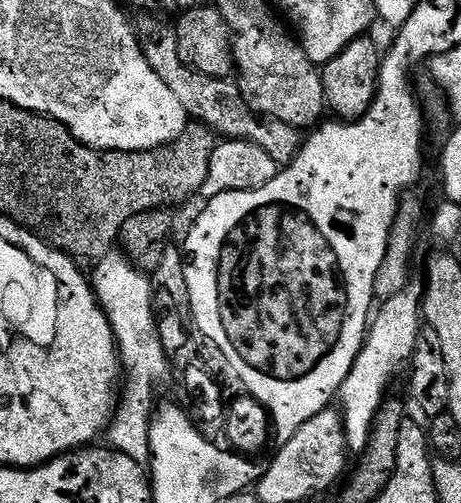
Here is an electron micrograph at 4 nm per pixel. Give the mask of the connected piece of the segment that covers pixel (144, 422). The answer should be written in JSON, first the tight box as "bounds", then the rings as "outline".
{"bounds":[90,249,170,465],"outline":[[[113,249],[91,268],[90,282],[100,308],[112,326],[116,350],[120,352],[122,371],[126,376],[122,383],[122,405],[112,413],[112,422],[106,428],[106,443],[111,450],[126,453],[126,457],[148,465],[152,462],[148,418],[157,402],[156,387],[170,379],[170,360],[160,339],[158,315],[152,301],[152,280],[138,270],[123,251]]]}

